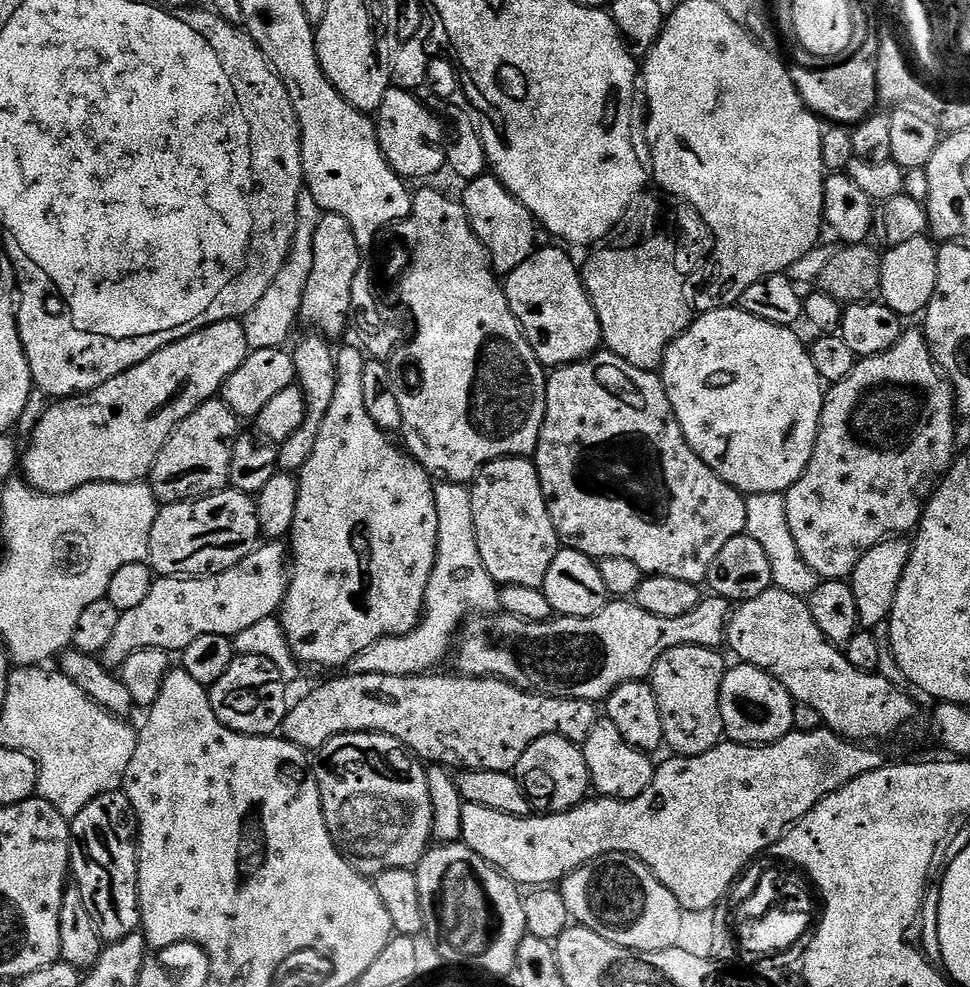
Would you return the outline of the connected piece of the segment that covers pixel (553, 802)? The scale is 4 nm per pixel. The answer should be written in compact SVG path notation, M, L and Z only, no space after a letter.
M564 736L538 738L538 742L530 745L526 754L522 754L515 766L514 775L519 780L522 791L528 795L533 809L540 814L570 810L584 803L590 792L586 758L581 745Z

